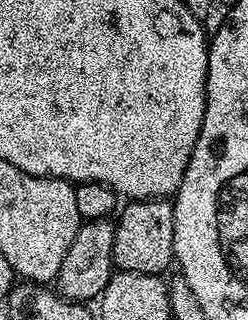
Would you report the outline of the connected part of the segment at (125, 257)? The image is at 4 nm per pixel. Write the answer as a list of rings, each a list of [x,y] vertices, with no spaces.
[[[167,199],[128,200],[118,210],[115,234],[113,235],[113,259],[116,270],[125,273],[163,275],[166,274],[167,268],[172,268],[175,259],[173,251],[174,210],[174,204]]]

